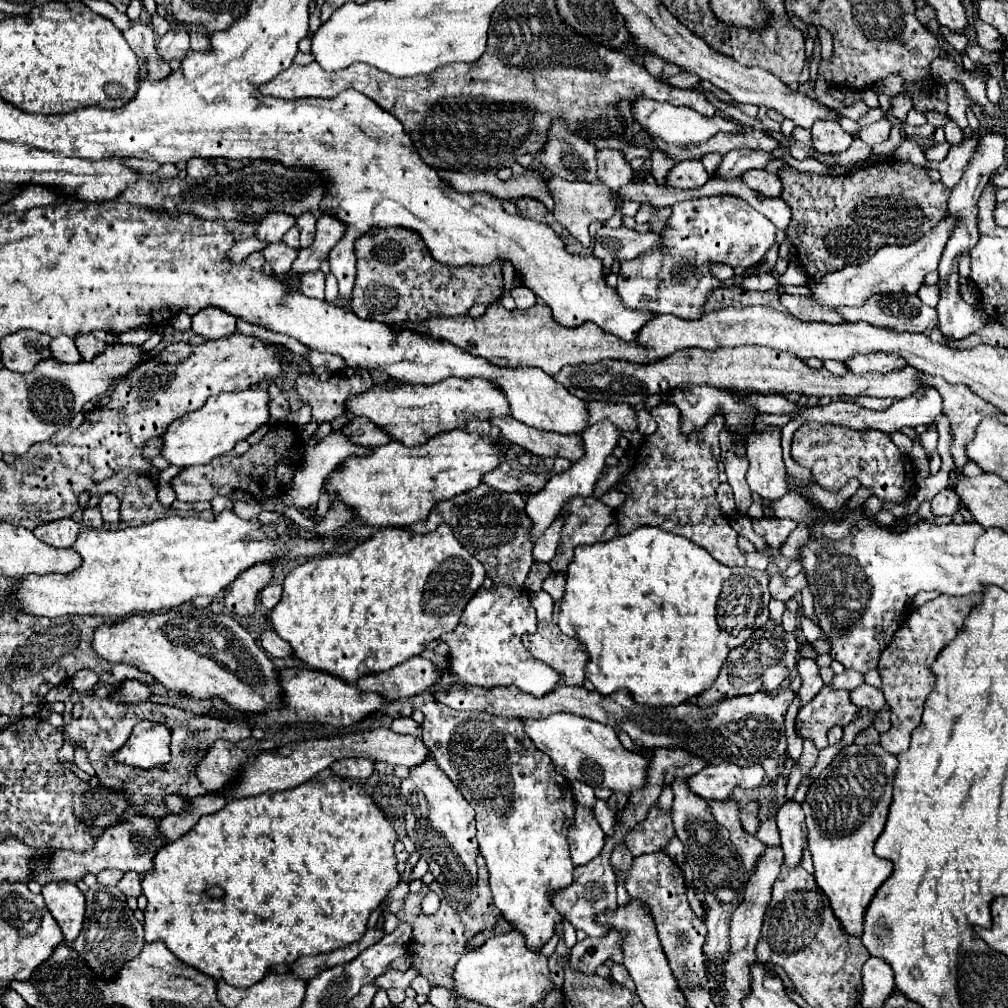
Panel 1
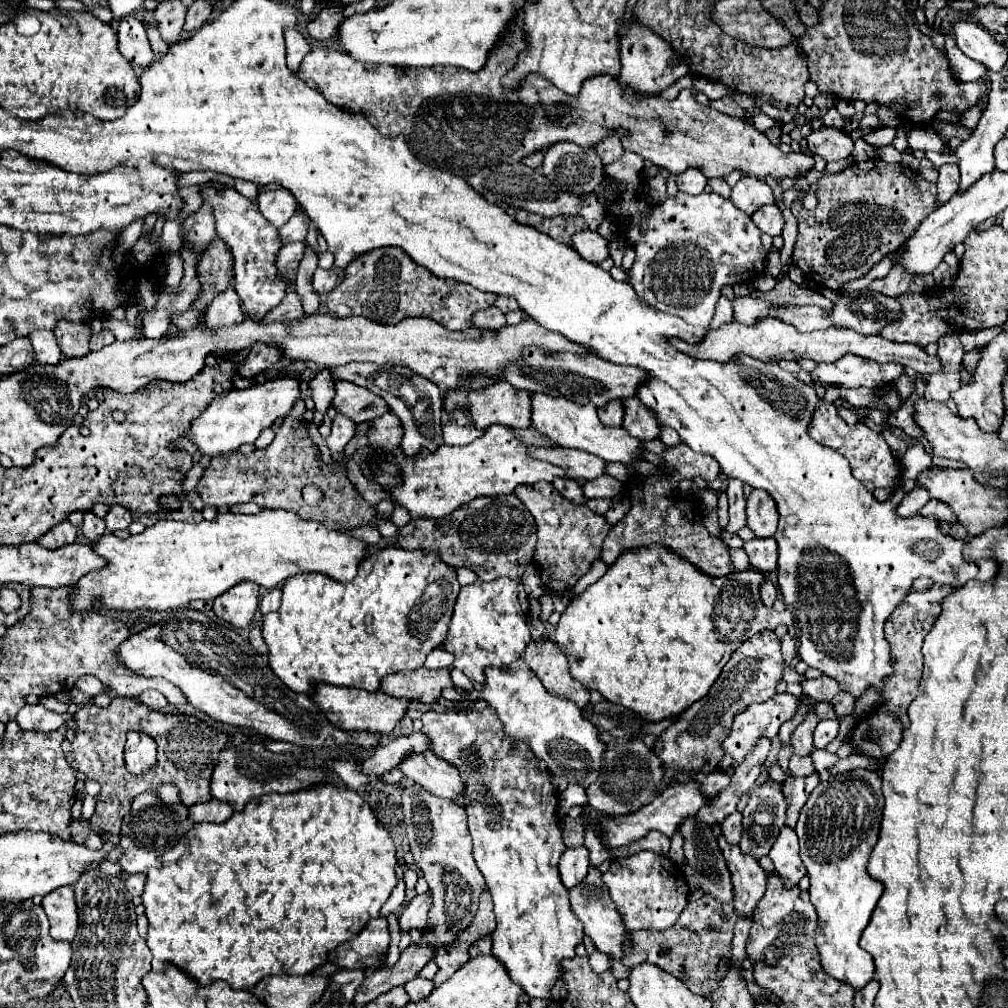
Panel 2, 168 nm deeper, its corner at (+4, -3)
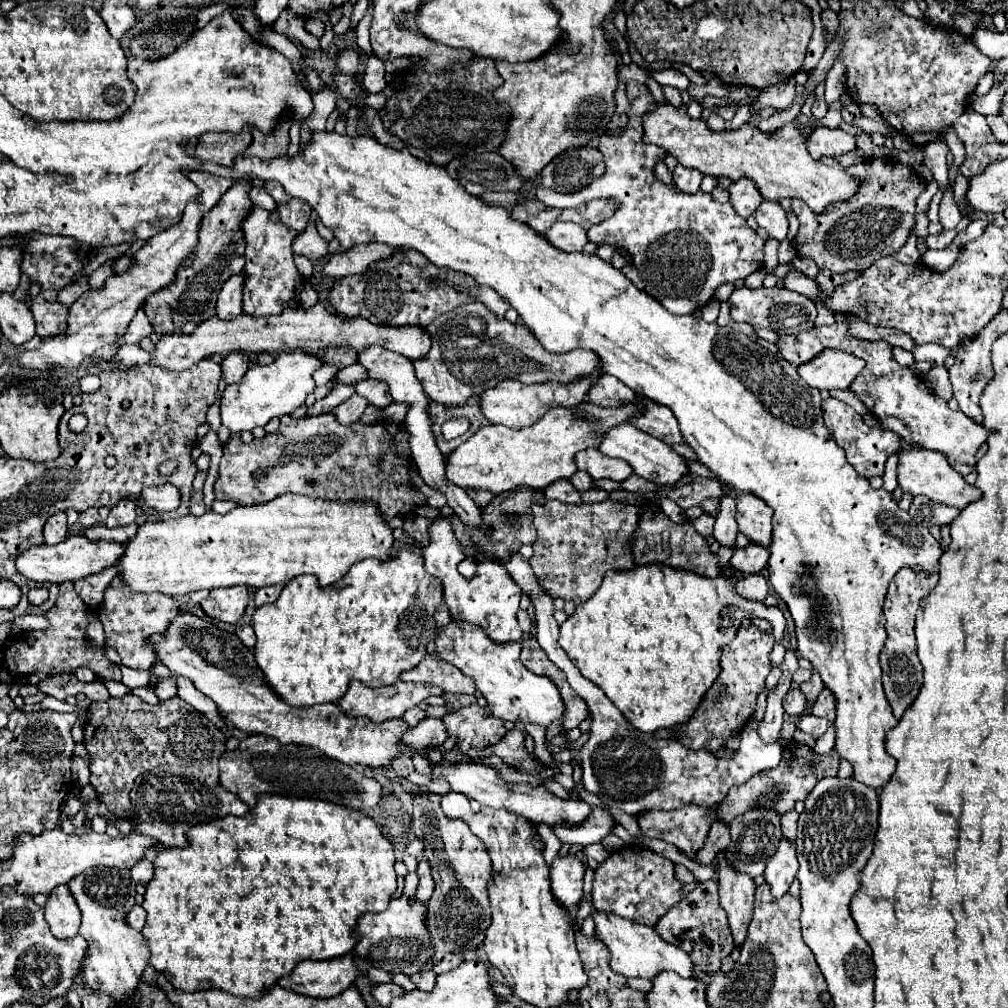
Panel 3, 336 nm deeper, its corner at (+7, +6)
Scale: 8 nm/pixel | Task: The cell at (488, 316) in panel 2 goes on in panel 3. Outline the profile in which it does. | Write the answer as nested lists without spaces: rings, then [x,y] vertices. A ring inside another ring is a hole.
[[[481,302],[461,304],[451,312],[439,314],[431,326],[425,326],[425,332],[431,334],[431,350],[423,358],[413,360],[415,376],[427,396],[445,406],[461,406],[469,396],[481,394],[509,378],[523,384],[549,380],[569,384],[579,376],[591,376],[597,382],[601,372],[597,370],[597,358],[589,350],[573,350],[565,356],[549,354],[523,324],[493,318]]]

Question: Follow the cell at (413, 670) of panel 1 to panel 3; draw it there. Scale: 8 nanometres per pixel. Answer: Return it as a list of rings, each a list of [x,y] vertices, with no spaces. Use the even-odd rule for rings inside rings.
[[[427,656],[419,666],[405,672],[401,676],[401,680],[441,686],[445,692],[455,692],[455,694],[475,694],[475,690],[477,690],[473,678],[461,674],[455,666],[439,662],[433,656]]]

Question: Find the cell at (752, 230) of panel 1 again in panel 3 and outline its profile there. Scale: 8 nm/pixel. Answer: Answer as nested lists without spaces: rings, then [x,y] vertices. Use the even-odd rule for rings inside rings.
[[[627,82],[625,86],[631,102],[627,126],[619,136],[601,136],[597,146],[605,156],[605,176],[575,194],[557,194],[555,190],[539,188],[537,200],[551,208],[575,208],[595,199],[619,202],[621,208],[617,214],[587,230],[589,242],[598,246],[608,244],[629,254],[645,282],[647,294],[671,314],[693,314],[713,298],[715,288],[723,282],[745,280],[763,268],[765,240],[747,226],[729,202],[719,204],[705,192],[681,194],[655,178],[655,164],[667,158],[663,148],[643,142],[643,116],[655,110],[655,100],[641,82]]]

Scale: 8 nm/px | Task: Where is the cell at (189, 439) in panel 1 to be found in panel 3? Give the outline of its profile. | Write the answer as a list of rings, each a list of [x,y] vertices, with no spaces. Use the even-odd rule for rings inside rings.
[[[301,350],[283,352],[275,358],[273,364],[261,366],[255,364],[249,368],[237,388],[237,384],[227,386],[221,396],[221,420],[231,432],[253,430],[257,426],[265,426],[275,416],[285,416],[299,408],[305,398],[315,390],[313,372],[323,366],[323,358],[317,354],[307,354]]]

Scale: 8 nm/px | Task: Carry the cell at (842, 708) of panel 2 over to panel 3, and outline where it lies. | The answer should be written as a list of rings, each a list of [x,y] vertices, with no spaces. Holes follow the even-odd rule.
[[[823,690],[817,696],[815,704],[811,706],[811,714],[827,718],[829,722],[833,722],[833,694],[829,694],[829,690]]]

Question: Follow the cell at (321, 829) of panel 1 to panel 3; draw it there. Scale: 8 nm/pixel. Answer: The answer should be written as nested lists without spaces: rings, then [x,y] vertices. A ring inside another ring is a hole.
[[[261,794],[251,814],[243,818],[225,816],[207,824],[193,826],[189,830],[189,848],[165,848],[155,856],[153,864],[155,864],[155,878],[147,884],[147,892],[143,900],[143,908],[147,910],[147,922],[141,930],[151,954],[149,964],[159,974],[163,974],[177,990],[197,992],[197,990],[219,988],[219,990],[227,990],[237,996],[249,996],[255,1000],[261,998],[261,994],[265,994],[271,986],[275,986],[279,978],[287,976],[301,960],[329,960],[335,956],[349,954],[359,940],[355,934],[355,924],[359,916],[363,916],[365,912],[385,910],[397,890],[397,878],[393,868],[395,866],[393,846],[375,826],[375,822],[361,812],[353,812],[343,806],[335,806],[335,804],[311,800],[311,798],[287,798],[287,796]]]

